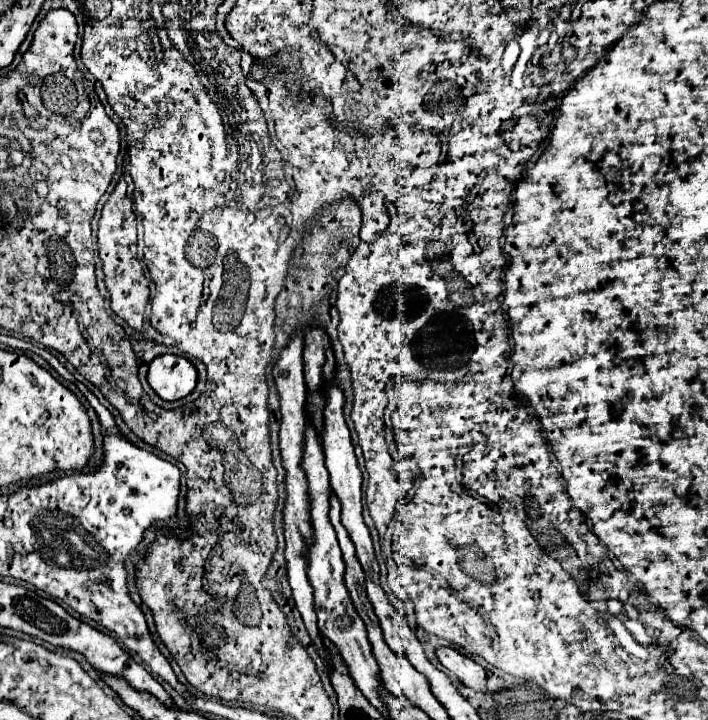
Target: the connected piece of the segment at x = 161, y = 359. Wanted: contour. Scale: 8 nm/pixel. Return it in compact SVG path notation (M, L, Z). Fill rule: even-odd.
M159 355L149 363L147 381L161 399L177 401L195 389L197 371L181 355Z

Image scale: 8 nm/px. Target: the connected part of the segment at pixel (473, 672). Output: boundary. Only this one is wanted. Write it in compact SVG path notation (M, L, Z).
M447 645L447 647L437 647L435 655L439 659L439 663L443 667L447 667L451 673L455 673L459 677L459 681L475 691L485 689L487 685L487 673L485 669L475 663L473 659L469 659L467 655L463 655L461 651L457 651L455 647Z

